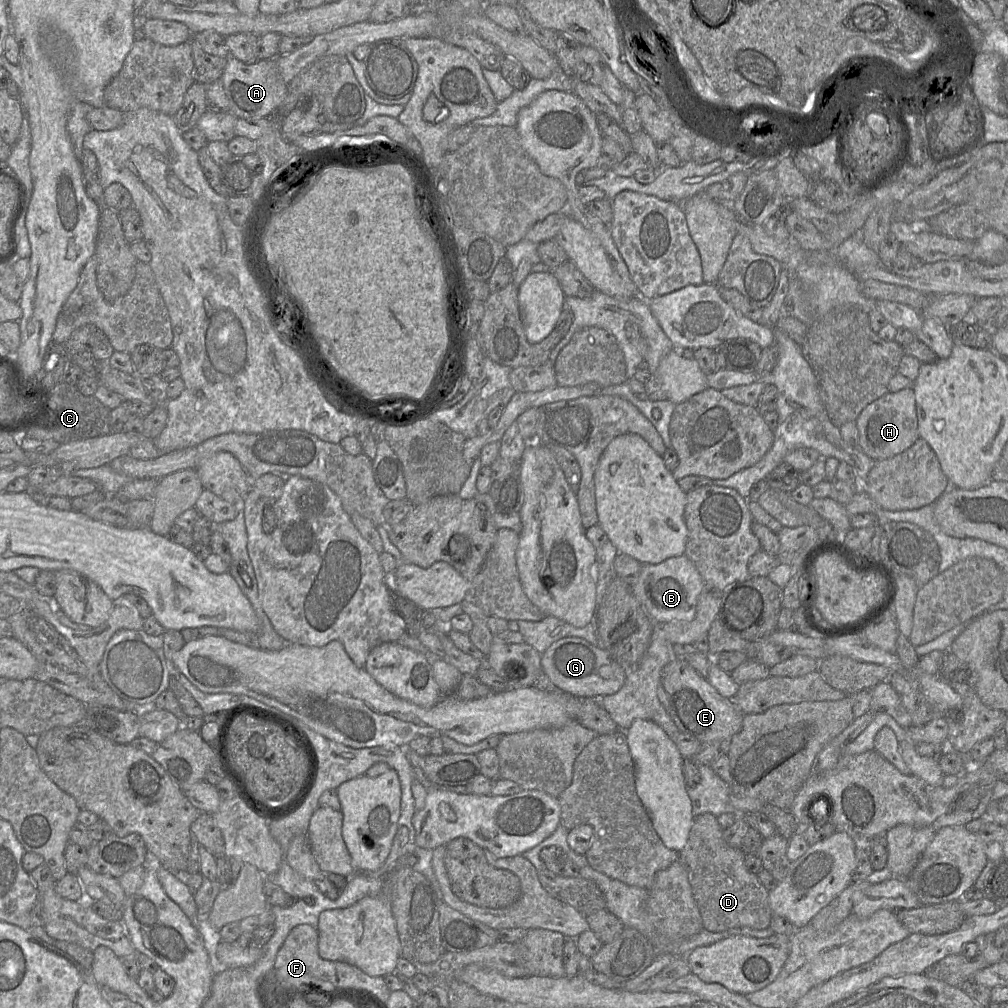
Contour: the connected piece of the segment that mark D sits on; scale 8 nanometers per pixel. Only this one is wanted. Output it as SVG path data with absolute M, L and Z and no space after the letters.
M703 813L696 816L687 843L678 852L679 861L687 869L703 927L710 932L723 932L737 927L768 928L773 916L769 891L761 884L757 874L746 868L743 849L733 848L725 842L723 830L715 815Z

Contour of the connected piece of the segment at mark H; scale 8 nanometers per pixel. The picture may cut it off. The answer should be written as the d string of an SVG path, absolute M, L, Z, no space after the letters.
M905 388L895 393L888 392L867 405L855 422L859 448L871 459L879 461L904 452L919 439L914 391Z

